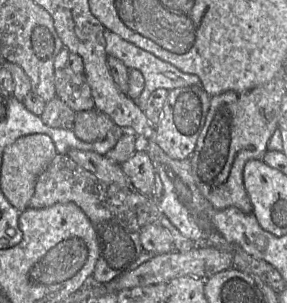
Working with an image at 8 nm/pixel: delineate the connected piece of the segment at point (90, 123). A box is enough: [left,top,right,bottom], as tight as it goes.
[73,109,116,142]

